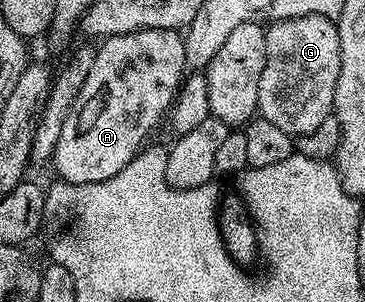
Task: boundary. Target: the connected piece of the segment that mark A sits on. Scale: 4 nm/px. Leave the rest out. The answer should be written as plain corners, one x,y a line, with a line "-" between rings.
144,28
110,36
100,44
101,48
96,49
95,66
91,66
91,74
87,74
87,82
83,82
83,90
79,90
79,98
75,98
73,109
67,114
67,122
63,122
59,146
55,146
51,161
52,167
57,167
56,175
72,184
94,184
119,174
119,170
146,147
145,136
151,135
153,127
166,119
187,72
184,39
173,30

